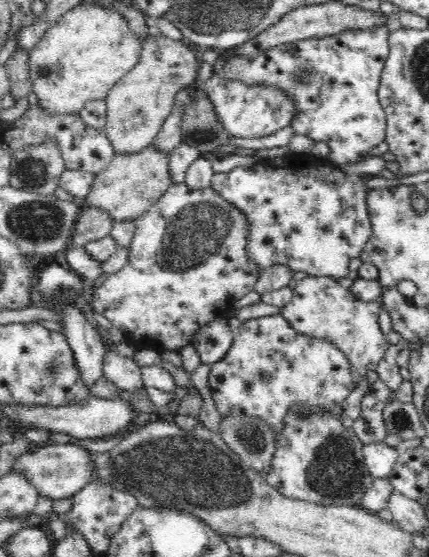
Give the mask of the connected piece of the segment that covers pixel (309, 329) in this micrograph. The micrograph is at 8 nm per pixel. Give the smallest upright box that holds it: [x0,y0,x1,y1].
[281,276,391,384]

